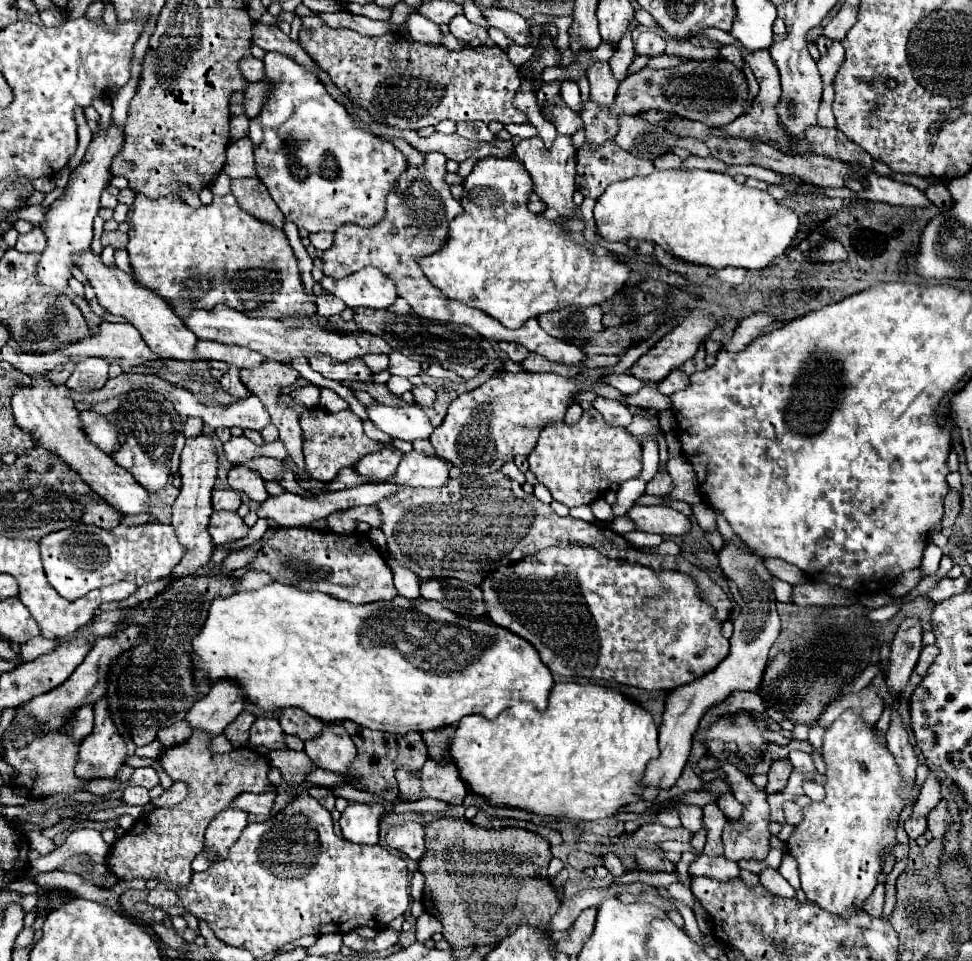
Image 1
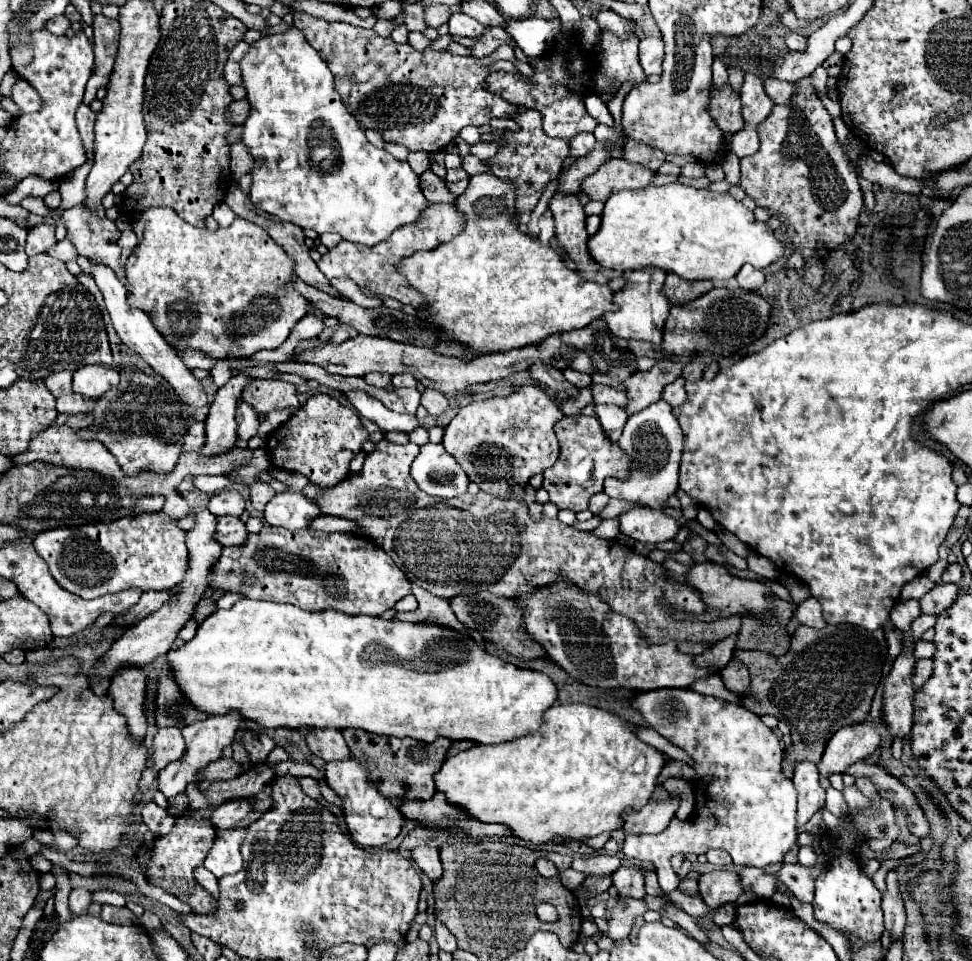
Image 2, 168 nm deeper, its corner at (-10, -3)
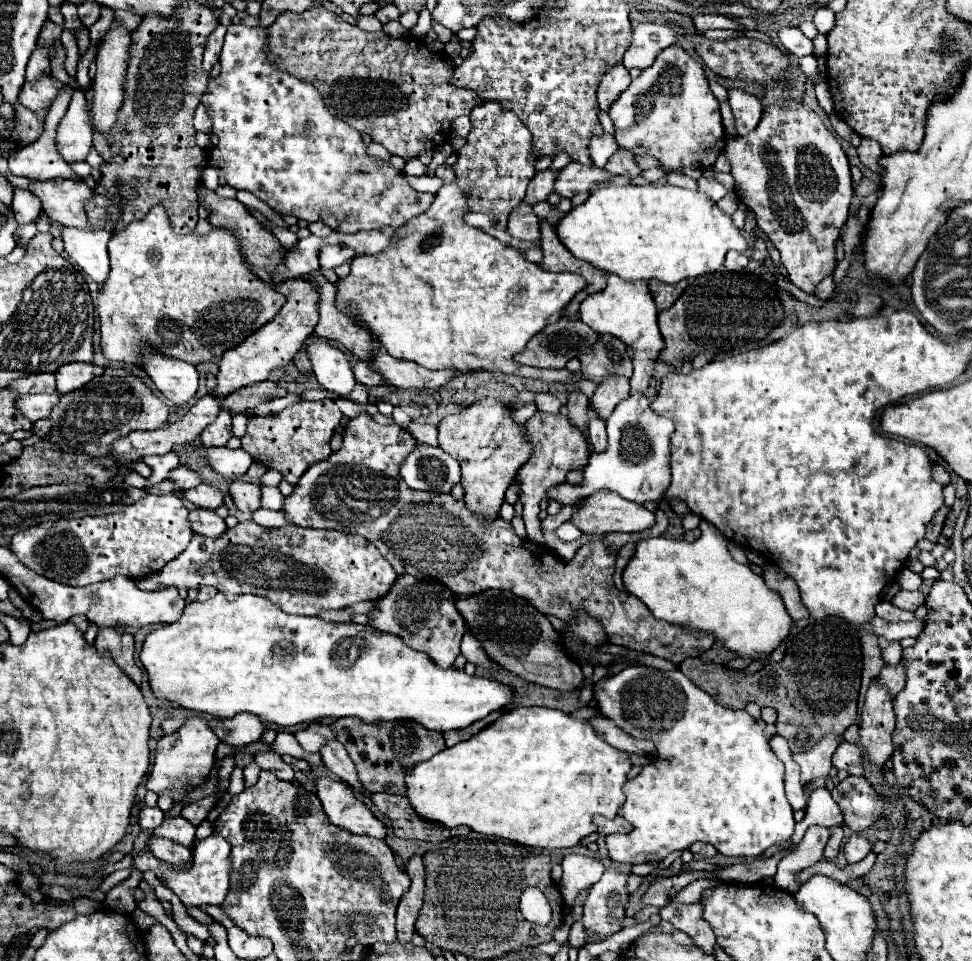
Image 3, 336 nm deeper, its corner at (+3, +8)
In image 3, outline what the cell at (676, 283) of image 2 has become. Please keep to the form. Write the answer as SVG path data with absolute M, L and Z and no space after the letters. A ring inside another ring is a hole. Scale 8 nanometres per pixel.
M649 280L649 290L651 290L651 296L655 300L655 306L659 312L671 308L671 304L675 304L675 300L683 294L687 286L687 280L681 280L679 284L661 284L657 280Z

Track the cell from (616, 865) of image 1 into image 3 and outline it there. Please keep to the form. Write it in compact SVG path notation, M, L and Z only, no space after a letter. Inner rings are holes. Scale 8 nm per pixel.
M609 868L589 890L583 904L583 928L599 938L609 938L623 928L627 904L627 872Z

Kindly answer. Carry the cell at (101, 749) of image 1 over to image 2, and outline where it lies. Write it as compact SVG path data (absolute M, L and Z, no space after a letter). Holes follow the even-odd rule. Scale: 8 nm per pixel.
M138 667L118 671L108 689L108 695L114 701L114 709L126 717L128 731L134 741L142 741L146 735L146 717L142 709L144 691L146 691L146 677Z

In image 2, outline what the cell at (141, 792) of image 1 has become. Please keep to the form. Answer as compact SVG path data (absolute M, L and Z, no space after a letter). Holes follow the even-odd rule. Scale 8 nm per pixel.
M154 801L142 805L142 821L154 835L166 835L166 831L170 831L174 825L174 817L166 809L158 807Z

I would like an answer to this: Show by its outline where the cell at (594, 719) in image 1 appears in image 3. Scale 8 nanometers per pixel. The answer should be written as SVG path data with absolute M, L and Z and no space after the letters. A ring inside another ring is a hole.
M513 708L507 710L505 714L501 714L501 718L493 724L489 724L487 728L483 728L479 734L475 734L473 738L459 742L457 746L445 748L443 752L435 754L433 758L415 764L409 770L409 776L405 776L407 782L407 800L411 804L411 808L417 812L419 818L427 820L427 822L437 822L443 828L457 828L457 826L469 826L473 832L485 834L485 836L497 836L515 844L523 844L523 846L531 846L531 848L541 848L541 850L559 850L559 848L573 848L577 846L585 836L589 836L591 832L597 830L597 826L593 824L593 816L595 814L603 814L605 818L613 818L617 816L621 802L625 798L623 794L623 784L627 782L627 772L631 768L629 756L613 746L609 746L601 736L595 734L595 730L591 728L591 724L587 720L573 720L569 714L561 712L561 710L551 710L551 708Z

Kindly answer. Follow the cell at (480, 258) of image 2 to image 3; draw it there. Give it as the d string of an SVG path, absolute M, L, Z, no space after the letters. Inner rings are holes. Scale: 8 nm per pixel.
M455 182L443 184L429 210L401 226L395 240L385 250L355 256L351 260L351 272L337 280L337 308L355 318L359 326L367 328L391 356L417 362L429 370L491 370L537 378L543 382L571 382L569 370L521 366L513 360L513 356L525 350L527 342L547 324L561 318L561 310L579 290L585 288L585 278L571 272L553 274L539 268L539 264L527 262L519 250L505 248L497 238L467 226L463 222L465 212L467 196Z

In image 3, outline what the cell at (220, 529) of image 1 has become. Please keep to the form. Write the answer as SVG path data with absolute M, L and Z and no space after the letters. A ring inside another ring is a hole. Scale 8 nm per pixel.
M195 510L187 516L189 526L195 534L205 538L217 538L227 530L227 524L223 518L219 518L213 510Z

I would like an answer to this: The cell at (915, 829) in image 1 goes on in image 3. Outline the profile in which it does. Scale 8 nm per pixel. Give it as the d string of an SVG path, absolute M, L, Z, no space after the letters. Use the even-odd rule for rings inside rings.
M845 740L833 754L833 766L839 770L847 770L853 776L863 776L863 764L861 764L859 748L855 744L845 742Z

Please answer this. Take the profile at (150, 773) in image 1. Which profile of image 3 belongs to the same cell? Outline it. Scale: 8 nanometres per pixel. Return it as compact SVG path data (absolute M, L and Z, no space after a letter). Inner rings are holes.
M189 718L185 722L185 726L181 726L177 732L167 734L159 740L157 750L155 750L155 760L153 760L153 768L149 772L147 778L147 790L155 792L155 794L163 794L163 792L171 792L171 796L175 796L175 804L177 802L185 802L187 798L187 786L193 784L193 790L199 788L211 774L213 766L215 766L215 750L217 750L219 738L215 736L215 732L207 726L207 722L203 718Z

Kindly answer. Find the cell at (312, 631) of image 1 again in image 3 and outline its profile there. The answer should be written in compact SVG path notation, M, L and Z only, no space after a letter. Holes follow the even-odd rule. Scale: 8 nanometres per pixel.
M215 594L211 600L207 602L189 602L183 612L181 618L173 624L161 626L153 632L147 634L143 650L139 654L141 666L149 676L149 686L151 692L159 698L159 700L167 700L171 702L171 706L175 708L187 708L193 712L205 712L211 714L215 718L233 718L241 712L249 712L253 716L257 716L263 724L273 722L277 726L295 726L295 724L307 724L319 718L343 718L343 716L359 716L365 722L377 722L377 720L415 720L419 724L423 724L425 728L431 730L439 730L439 732L447 732L447 730L461 730L467 728L469 724L473 724L475 720L485 718L487 714L505 708L511 702L511 688L505 684L499 684L495 680L489 678L477 678L477 676L469 676L465 674L465 670L441 670L427 654L423 652L415 652L413 648L409 648L407 644L403 644L397 636L393 634L383 634L371 626L363 626L363 624L335 624L335 622L325 622L317 616L291 616L285 614L283 610L279 610L277 606L273 606L269 600L261 598L261 596L253 596L253 594L243 594L233 602L227 602L223 594Z

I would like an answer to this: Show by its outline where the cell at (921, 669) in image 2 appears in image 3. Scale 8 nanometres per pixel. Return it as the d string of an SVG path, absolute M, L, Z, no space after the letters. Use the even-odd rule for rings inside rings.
M903 664L897 666L885 666L879 674L879 682L889 690L889 694L895 698L905 688L905 668Z

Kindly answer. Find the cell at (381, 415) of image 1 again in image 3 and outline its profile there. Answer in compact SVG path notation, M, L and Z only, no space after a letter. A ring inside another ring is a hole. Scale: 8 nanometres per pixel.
M315 340L305 348L319 384L339 396L349 396L355 386L355 376L345 354L325 340Z

